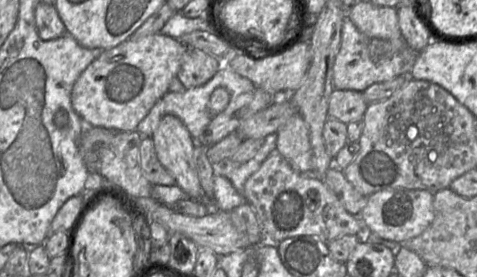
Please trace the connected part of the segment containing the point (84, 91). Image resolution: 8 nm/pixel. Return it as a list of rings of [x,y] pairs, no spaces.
[[[162,33],[145,36],[138,40],[127,39],[114,48],[105,49],[76,80],[71,91],[71,104],[74,111],[87,126],[120,132],[135,131],[155,103],[169,91],[169,85],[177,76],[185,51],[186,45],[181,40]]]

